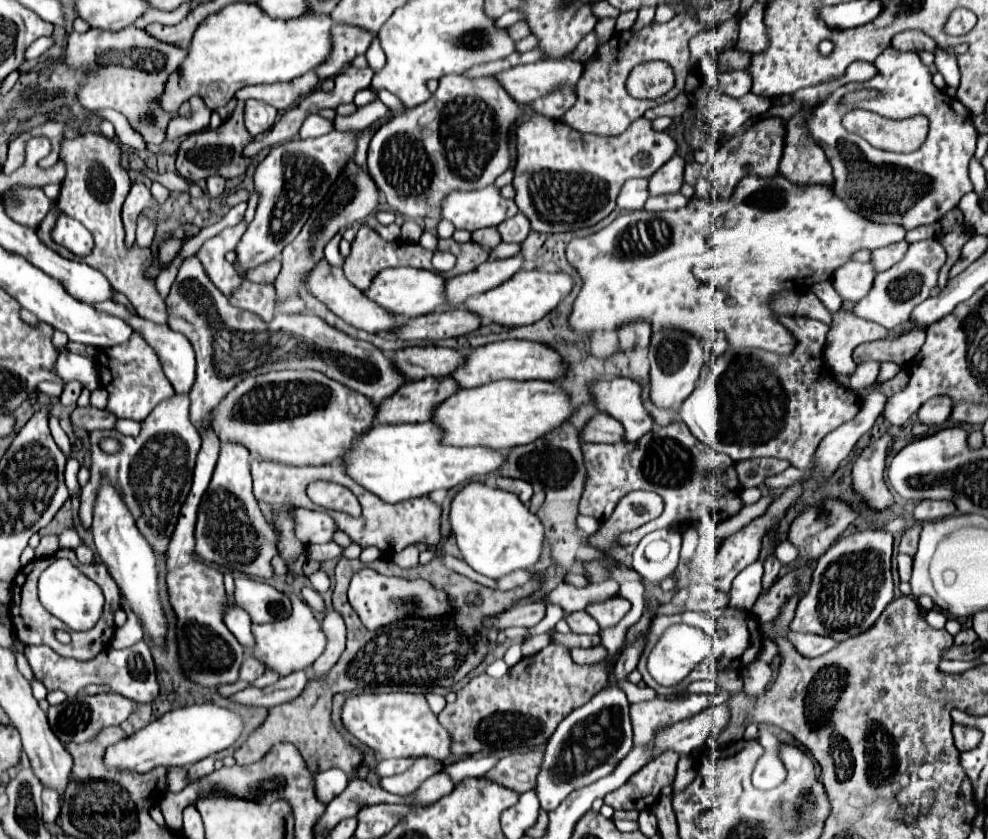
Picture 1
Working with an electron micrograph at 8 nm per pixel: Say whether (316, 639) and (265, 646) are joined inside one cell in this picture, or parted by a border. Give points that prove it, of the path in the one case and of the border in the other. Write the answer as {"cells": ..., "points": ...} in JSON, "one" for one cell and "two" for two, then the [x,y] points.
{"cells":"one","points":[[291,644]]}

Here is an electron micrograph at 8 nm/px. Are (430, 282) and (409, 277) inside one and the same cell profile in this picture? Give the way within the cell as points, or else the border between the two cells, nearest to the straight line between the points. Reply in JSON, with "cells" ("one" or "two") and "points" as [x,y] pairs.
{"cells":"one","points":[[420,284]]}

